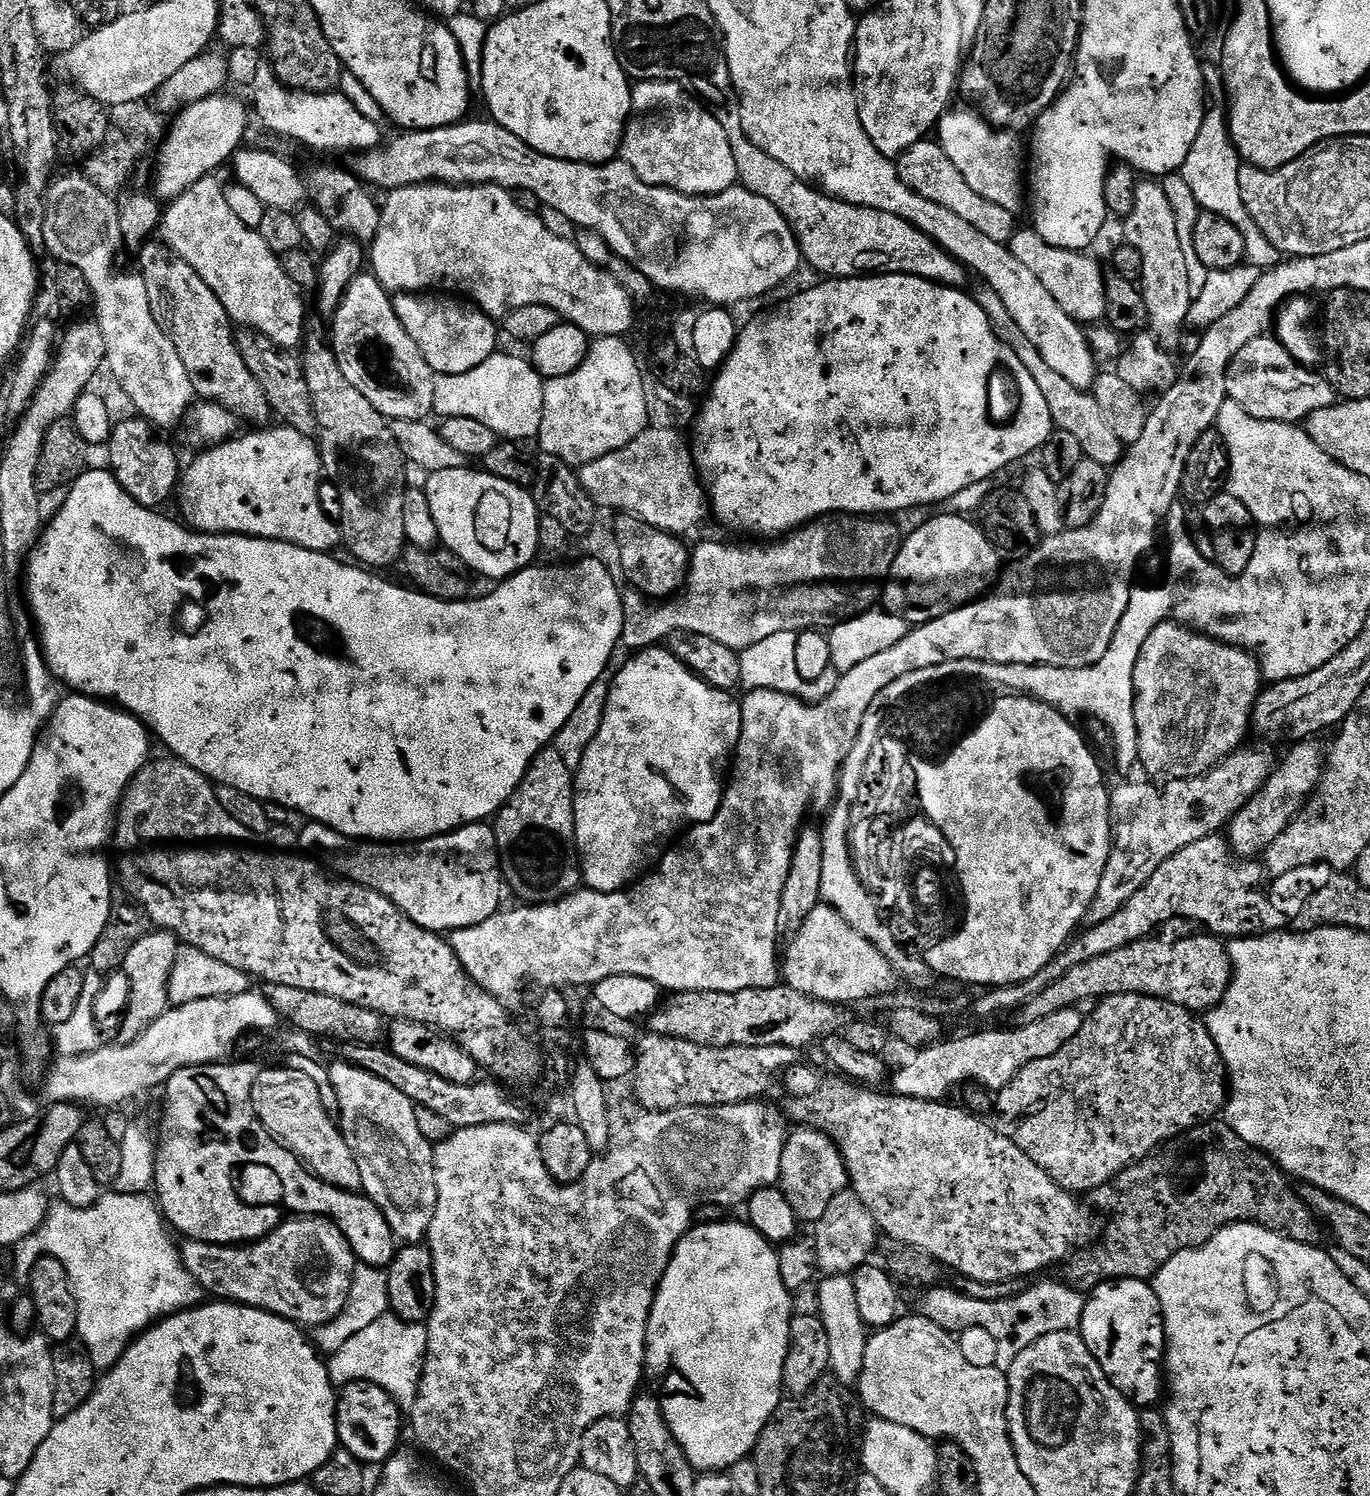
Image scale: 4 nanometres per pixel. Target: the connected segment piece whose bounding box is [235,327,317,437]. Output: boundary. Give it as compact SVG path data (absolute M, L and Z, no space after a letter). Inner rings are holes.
M241 327L235 337L238 354L242 356L242 362L246 362L250 374L258 378L258 386L262 386L275 419L281 425L298 430L304 436L315 437L316 415L312 409L310 388L306 386L303 363L297 357L295 360L291 351L279 348L256 329Z

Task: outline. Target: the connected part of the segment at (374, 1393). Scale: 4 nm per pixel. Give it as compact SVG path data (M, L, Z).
M365 1380L345 1384L339 1389L336 1401L336 1438L339 1447L344 1448L365 1466L383 1465L392 1453L401 1447L400 1416L402 1409L396 1405L394 1398Z

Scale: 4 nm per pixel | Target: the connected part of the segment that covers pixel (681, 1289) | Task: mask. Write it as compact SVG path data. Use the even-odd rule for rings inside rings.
M726 1218L717 1224L705 1224L703 1222L697 1223L683 1238L678 1242L678 1246L674 1250L674 1254L670 1258L670 1262L666 1266L666 1274L660 1283L660 1289L656 1291L654 1298L654 1306L650 1310L650 1322L648 1323L648 1349L646 1350L646 1358L644 1359L644 1367L646 1369L647 1383L652 1383L651 1391L654 1393L657 1400L660 1402L660 1409L664 1415L664 1420L670 1426L670 1434L674 1434L674 1438L678 1442L678 1446L682 1446L682 1450L686 1454L686 1458L691 1462L693 1468L697 1473L703 1474L706 1472L723 1472L727 1473L738 1462L749 1459L755 1453L756 1443L760 1440L762 1430L770 1422L770 1418L776 1415L776 1407L780 1405L782 1397L785 1395L784 1391L784 1367L786 1366L786 1354L788 1347L792 1345L792 1335L790 1334L790 1326L792 1325L792 1318L794 1309L792 1309L792 1300L794 1300L793 1293L789 1292L788 1287L782 1282L782 1274L778 1274L778 1258L776 1257L777 1249L766 1238L762 1238L762 1234L758 1234L758 1230L754 1230L752 1225L745 1222L743 1219L732 1220Z

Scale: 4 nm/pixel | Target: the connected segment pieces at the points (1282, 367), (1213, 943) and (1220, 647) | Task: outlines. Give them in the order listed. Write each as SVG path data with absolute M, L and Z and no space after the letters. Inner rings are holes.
M1272 334L1246 342L1246 346L1234 354L1228 367L1226 390L1228 399L1238 402L1246 414L1283 424L1299 425L1307 421L1314 410L1322 410L1338 400L1338 393L1327 378L1319 371L1297 364Z
M1211 934L1204 936L1188 936L1185 940L1176 940L1173 944L1167 944L1157 938L1145 938L1136 940L1130 946L1122 946L1122 950L1110 950L1110 954L1098 954L1098 958L1090 958L1090 962L1078 962L1078 966L1070 966L1058 982L1050 982L1046 990L1039 991L1021 1004L1014 1013L1015 1027L1031 1026L1033 1022L1039 1022L1041 1018L1050 1018L1050 1014L1058 1014L1058 1010L1067 1008L1080 1008L1087 1000L1099 1002L1107 996L1118 994L1138 994L1139 996L1153 996L1166 1002L1174 1002L1178 1006L1187 1008L1189 1012L1206 1014L1212 1008L1217 1008L1226 994L1226 990L1232 981L1232 959L1228 956L1228 950L1223 939Z
M1163 620L1150 630L1150 638L1142 642L1132 675L1134 718L1131 723L1140 755L1139 767L1152 775L1149 777L1164 780L1185 780L1206 774L1245 743L1244 735L1249 735L1252 711L1261 691L1260 663L1252 653L1233 644L1223 644L1187 624Z

